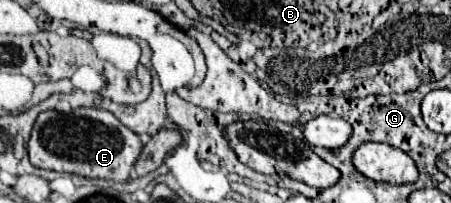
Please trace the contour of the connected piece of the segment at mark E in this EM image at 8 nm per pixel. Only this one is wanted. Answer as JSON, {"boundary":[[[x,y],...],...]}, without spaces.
{"boundary":[[[78,108],[68,114],[46,110],[36,118],[28,140],[28,158],[36,168],[116,182],[130,178],[140,150],[142,142],[138,134],[126,128],[114,114],[100,108]]]}

